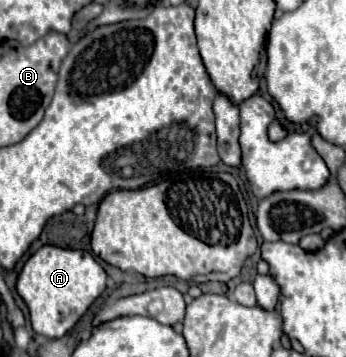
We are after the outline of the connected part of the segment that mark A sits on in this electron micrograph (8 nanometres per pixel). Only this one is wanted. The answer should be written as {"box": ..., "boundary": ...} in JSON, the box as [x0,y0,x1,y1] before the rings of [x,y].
{"box":[16,246,106,338],"boundary":[[[42,246],[26,260],[16,290],[30,310],[34,332],[46,338],[62,338],[106,290],[106,272],[88,252]]]}

